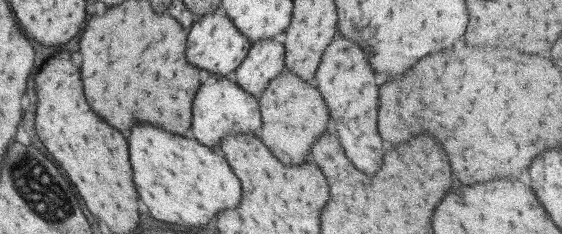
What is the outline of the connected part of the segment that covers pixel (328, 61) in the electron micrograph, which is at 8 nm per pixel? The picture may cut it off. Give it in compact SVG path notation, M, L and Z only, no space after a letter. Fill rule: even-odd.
M336 38L324 50L322 60L316 70L316 88L326 102L330 120L334 122L334 132L338 134L340 146L356 170L366 176L374 176L382 164L382 140L376 132L376 108L378 108L378 86L376 78L364 58L364 52L356 48L350 40Z

